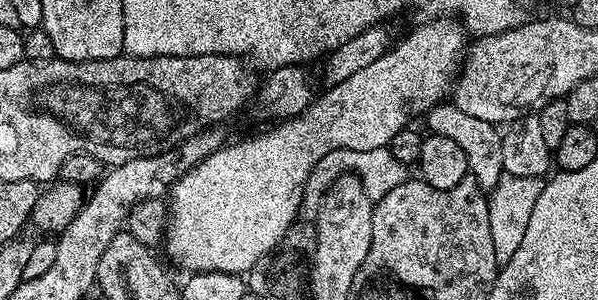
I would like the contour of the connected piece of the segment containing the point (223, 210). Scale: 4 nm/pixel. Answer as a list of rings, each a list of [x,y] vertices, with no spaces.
[[[437,16],[433,19],[423,20],[423,25],[418,25],[406,38],[399,40],[387,53],[380,55],[376,63],[371,63],[368,67],[363,67],[361,71],[356,71],[356,75],[351,75],[338,86],[327,88],[324,93],[320,92],[313,98],[313,101],[302,113],[271,124],[263,128],[263,133],[254,133],[251,137],[246,137],[243,141],[231,140],[215,151],[214,154],[208,155],[199,165],[192,167],[184,176],[175,182],[172,189],[169,190],[168,200],[170,199],[170,213],[168,212],[168,224],[164,234],[164,246],[166,253],[179,265],[180,268],[186,269],[190,273],[211,273],[220,271],[221,273],[237,273],[239,275],[249,274],[250,268],[255,265],[265,253],[272,251],[272,247],[278,245],[278,241],[288,231],[290,226],[295,224],[298,213],[298,203],[304,199],[304,186],[310,180],[314,168],[328,155],[337,149],[351,149],[352,151],[372,151],[373,149],[384,149],[389,146],[392,135],[396,131],[407,128],[411,124],[413,117],[421,118],[433,105],[443,104],[451,92],[452,86],[458,76],[458,70],[464,60],[464,54],[468,48],[468,34],[466,26],[461,20],[454,17]]]

